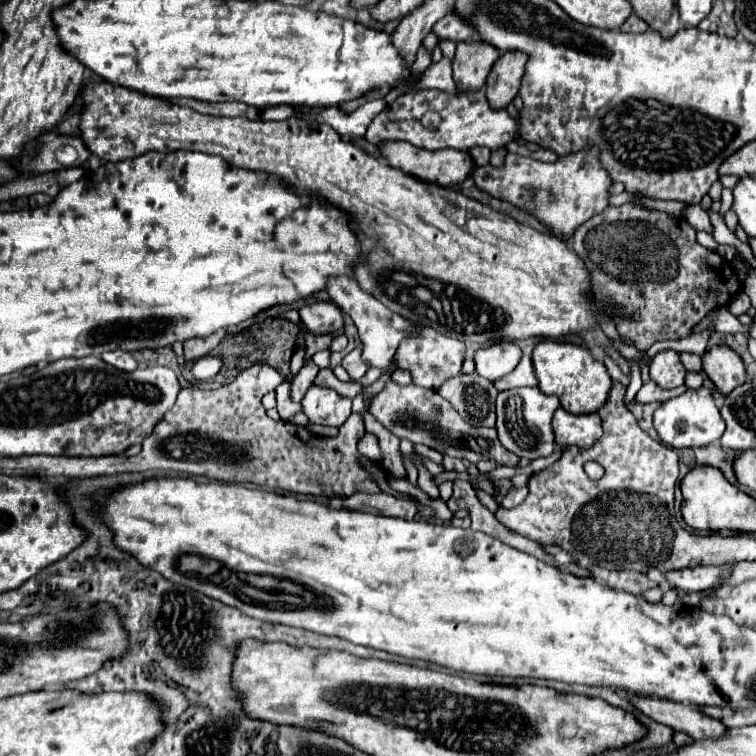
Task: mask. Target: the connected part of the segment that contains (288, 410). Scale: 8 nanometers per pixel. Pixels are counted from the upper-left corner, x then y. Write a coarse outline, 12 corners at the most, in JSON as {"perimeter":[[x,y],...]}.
{"perimeter":[[290,381],[276,388],[276,408],[280,418],[289,421],[302,410],[290,398]]}

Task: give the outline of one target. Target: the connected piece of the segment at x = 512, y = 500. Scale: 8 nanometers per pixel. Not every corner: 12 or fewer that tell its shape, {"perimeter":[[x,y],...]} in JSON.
{"perimeter":[[528,487],[511,488],[499,502],[515,508],[529,493]]}

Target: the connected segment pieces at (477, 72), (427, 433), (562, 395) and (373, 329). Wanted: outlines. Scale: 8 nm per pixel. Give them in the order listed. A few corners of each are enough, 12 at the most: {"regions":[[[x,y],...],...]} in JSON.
{"regions":[[[483,40],[471,46],[463,66],[453,66],[459,90],[479,90],[499,58]],[[389,380],[369,412],[395,436],[471,464],[517,468],[495,428],[439,392]],[[557,340],[533,350],[543,394],[571,414],[597,412],[613,380],[589,350]],[[355,278],[331,280],[331,300],[353,318],[369,368],[389,368],[413,324]]]}

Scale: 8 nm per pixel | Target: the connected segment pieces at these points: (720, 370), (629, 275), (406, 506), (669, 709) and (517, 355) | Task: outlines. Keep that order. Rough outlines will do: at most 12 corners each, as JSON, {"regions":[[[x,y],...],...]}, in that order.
{"regions":[[[727,346],[703,356],[703,370],[721,396],[747,378],[741,356]],[[607,206],[573,234],[639,350],[743,288],[681,216]],[[389,494],[341,496],[349,510],[411,520],[415,504]],[[629,698],[653,720],[693,740],[719,740],[721,720],[691,704]],[[513,342],[475,352],[479,376],[497,382],[515,370],[521,348]]]}

